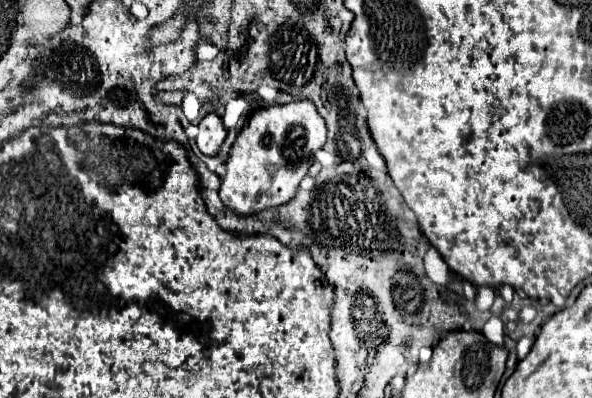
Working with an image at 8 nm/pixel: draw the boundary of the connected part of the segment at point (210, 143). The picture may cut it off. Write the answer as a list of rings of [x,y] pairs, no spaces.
[[[211,112],[207,114],[201,122],[199,122],[199,134],[197,134],[197,148],[207,154],[213,156],[215,152],[219,152],[219,146],[223,144],[227,136],[227,130],[223,126],[223,120]]]

